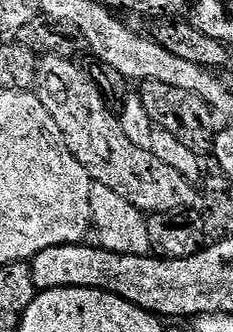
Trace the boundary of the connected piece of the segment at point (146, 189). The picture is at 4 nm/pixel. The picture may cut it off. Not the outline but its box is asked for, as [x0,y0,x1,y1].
[33,55,199,215]

